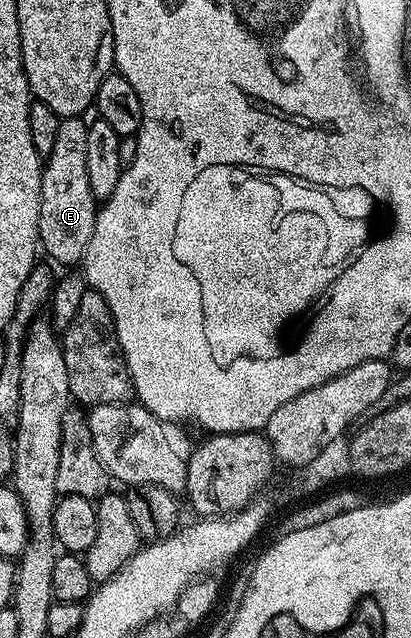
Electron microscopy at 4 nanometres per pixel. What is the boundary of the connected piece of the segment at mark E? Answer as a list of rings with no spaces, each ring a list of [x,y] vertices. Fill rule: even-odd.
[[[83,117],[63,119],[54,139],[54,148],[43,159],[40,172],[40,211],[38,212],[39,245],[60,268],[72,268],[83,263],[86,244],[94,236],[98,199],[92,195],[90,180],[86,180],[86,132],[88,122]]]

